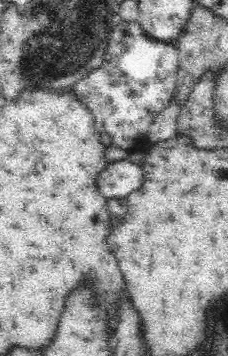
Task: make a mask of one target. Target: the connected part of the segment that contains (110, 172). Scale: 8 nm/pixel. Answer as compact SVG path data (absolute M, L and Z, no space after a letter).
M127 159L110 163L110 166L98 176L96 184L104 198L127 199L126 196L138 186L142 186L144 174L140 165Z

